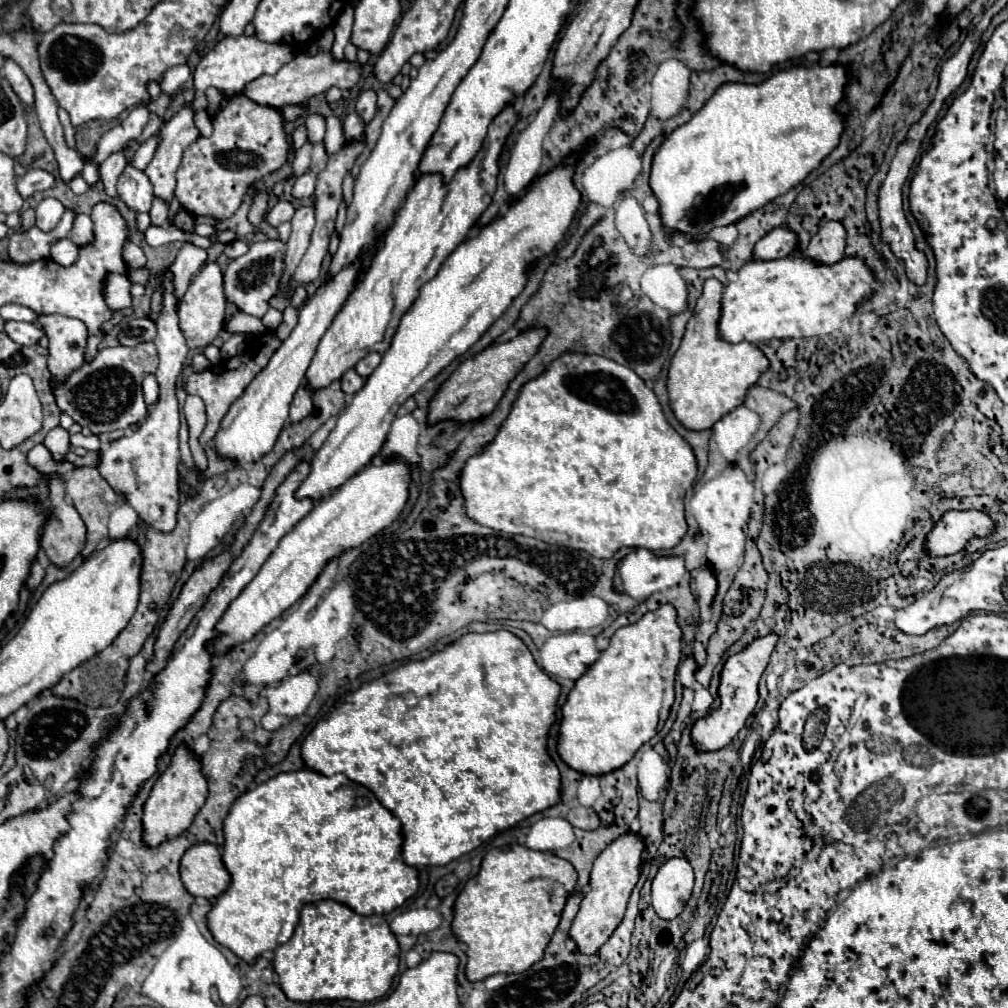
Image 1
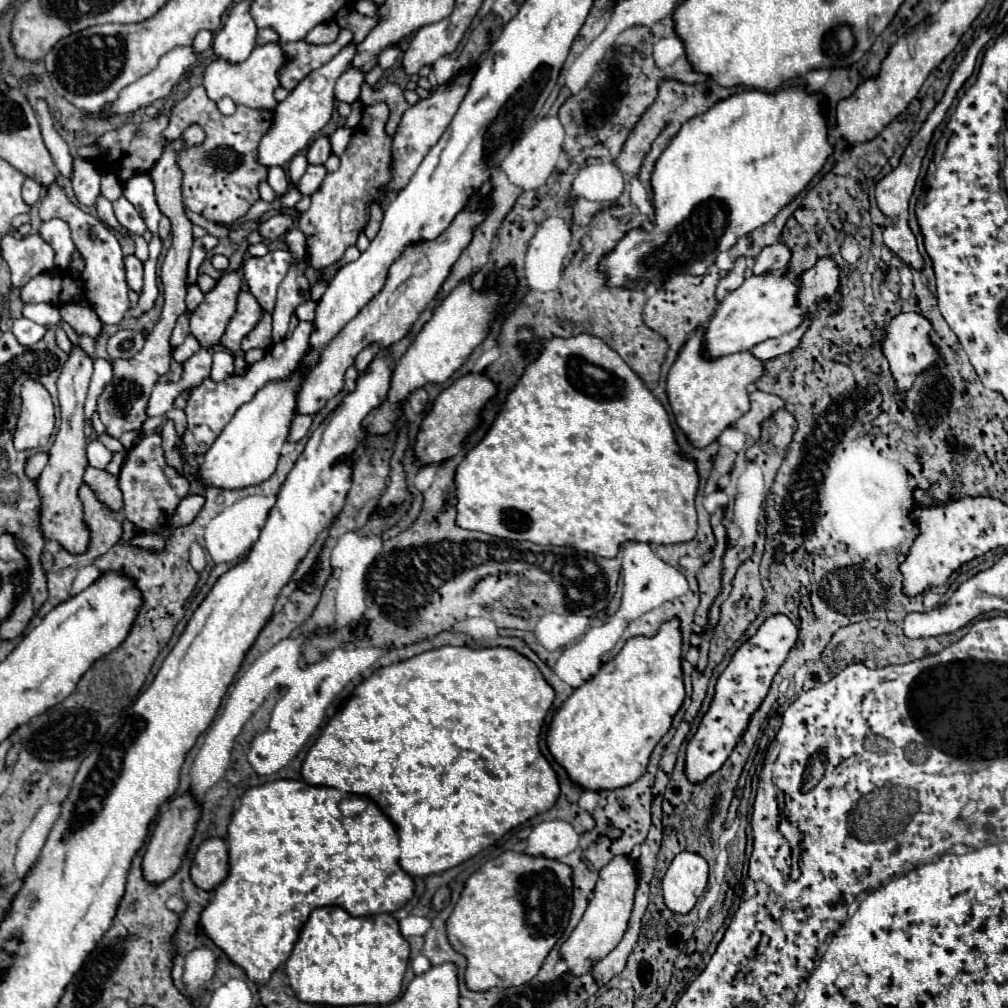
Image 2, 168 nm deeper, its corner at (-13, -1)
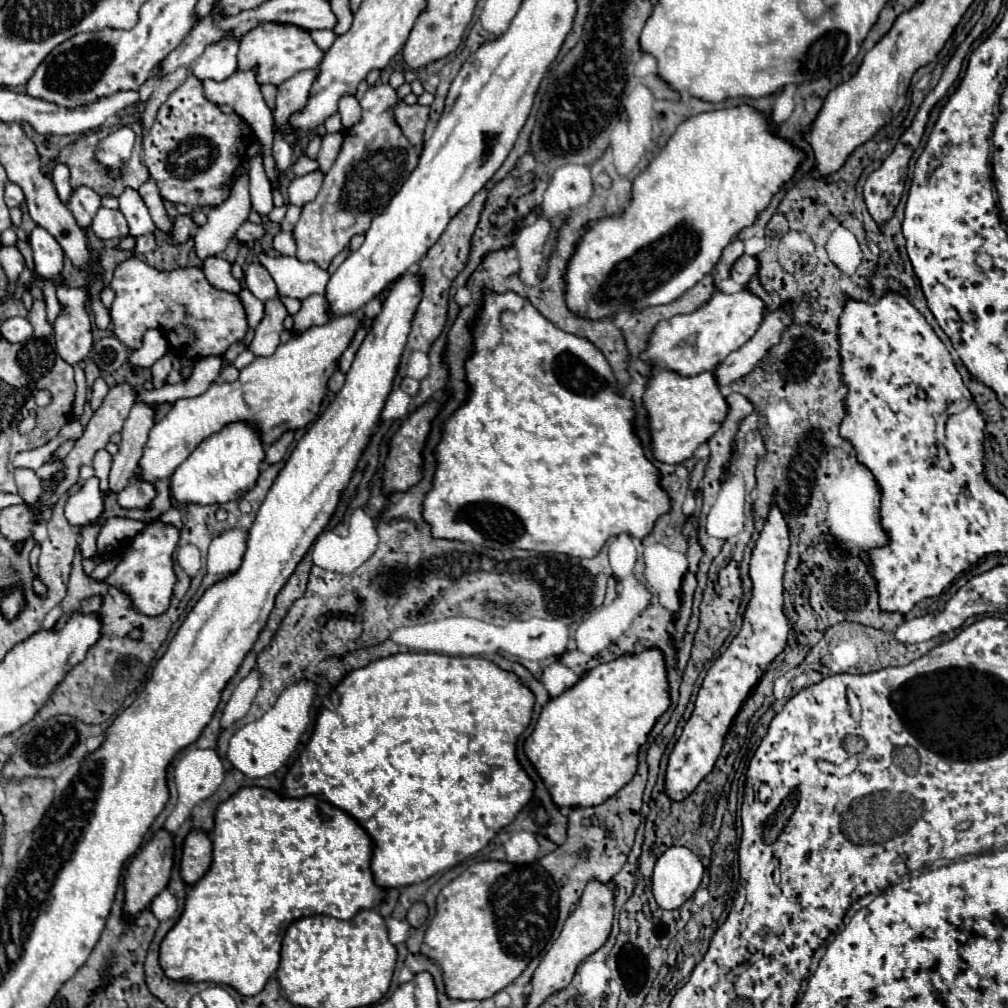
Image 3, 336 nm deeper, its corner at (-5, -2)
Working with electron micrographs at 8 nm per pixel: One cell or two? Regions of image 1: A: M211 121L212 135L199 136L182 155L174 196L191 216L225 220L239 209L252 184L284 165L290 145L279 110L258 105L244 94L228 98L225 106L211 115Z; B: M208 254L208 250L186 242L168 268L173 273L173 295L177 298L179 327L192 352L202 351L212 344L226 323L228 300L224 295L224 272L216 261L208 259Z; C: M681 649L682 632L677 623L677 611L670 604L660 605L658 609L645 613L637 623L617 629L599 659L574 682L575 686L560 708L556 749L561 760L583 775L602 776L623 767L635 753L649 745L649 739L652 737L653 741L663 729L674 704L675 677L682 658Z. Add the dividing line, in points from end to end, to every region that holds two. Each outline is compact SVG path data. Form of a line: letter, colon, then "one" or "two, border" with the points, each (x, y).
A: one
B: two, border (208, 259), (191, 279), (178, 306)
C: one

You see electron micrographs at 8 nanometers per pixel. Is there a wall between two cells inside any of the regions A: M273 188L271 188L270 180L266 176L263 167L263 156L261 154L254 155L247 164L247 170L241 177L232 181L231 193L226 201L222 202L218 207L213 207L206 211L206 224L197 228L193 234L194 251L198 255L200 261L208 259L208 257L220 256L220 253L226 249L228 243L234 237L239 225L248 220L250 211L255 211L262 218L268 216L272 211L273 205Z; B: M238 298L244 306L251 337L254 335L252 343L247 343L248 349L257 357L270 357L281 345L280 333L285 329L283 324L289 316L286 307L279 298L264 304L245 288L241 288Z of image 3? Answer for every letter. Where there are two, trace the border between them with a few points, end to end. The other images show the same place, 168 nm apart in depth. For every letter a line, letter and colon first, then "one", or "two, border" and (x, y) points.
A: two, border (247, 171), (248, 190), (251, 209)
B: two, border (265, 304), (263, 317), (252, 331)

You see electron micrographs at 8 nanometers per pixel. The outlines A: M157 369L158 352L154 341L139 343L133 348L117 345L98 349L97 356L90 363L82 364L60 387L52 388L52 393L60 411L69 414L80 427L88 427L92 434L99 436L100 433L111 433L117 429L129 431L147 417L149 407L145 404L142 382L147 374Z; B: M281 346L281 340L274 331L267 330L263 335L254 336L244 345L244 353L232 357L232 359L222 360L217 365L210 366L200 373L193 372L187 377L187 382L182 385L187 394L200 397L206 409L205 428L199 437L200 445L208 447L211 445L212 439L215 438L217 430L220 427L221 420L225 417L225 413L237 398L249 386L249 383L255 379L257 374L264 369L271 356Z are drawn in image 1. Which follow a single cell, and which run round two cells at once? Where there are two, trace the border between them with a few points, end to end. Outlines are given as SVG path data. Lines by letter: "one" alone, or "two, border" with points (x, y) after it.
A: one
B: one

